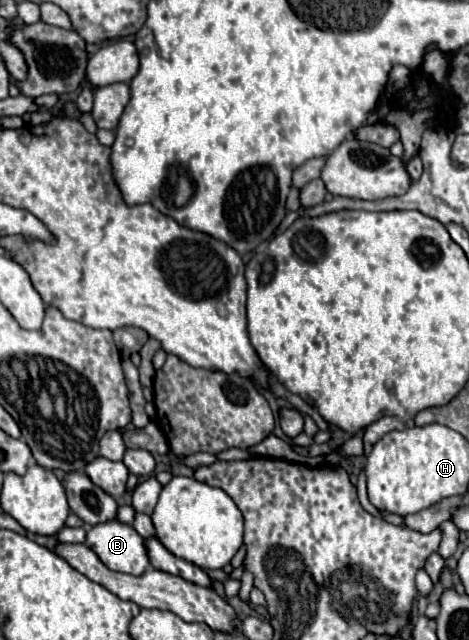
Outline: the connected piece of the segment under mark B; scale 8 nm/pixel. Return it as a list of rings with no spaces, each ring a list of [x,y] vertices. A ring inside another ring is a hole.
[[[118,520],[102,522],[86,532],[86,542],[100,562],[116,572],[140,576],[150,566],[144,538],[128,524]]]

